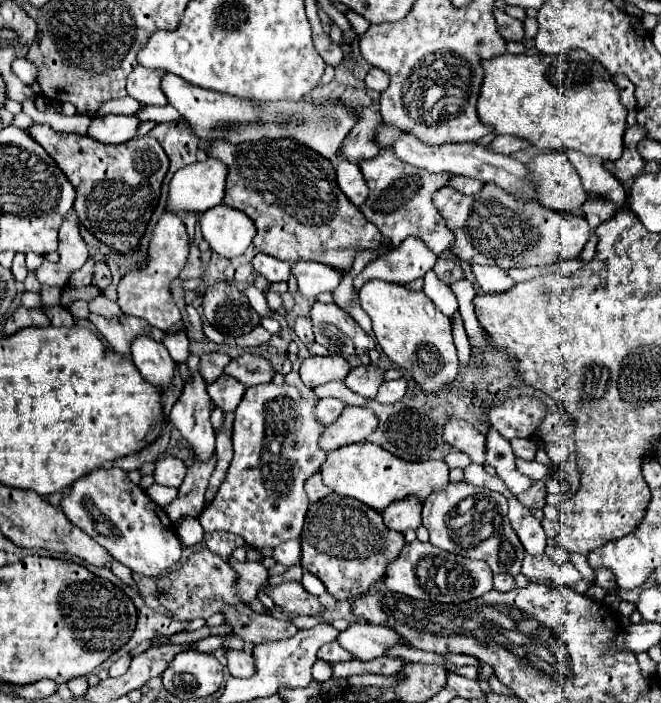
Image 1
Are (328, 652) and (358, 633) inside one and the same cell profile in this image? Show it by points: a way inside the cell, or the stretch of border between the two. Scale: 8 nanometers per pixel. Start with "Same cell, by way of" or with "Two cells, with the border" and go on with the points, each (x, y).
Two cells, with the border (336, 640), (346, 651), (349, 651), (349, 654), (352, 654), (353, 658)

